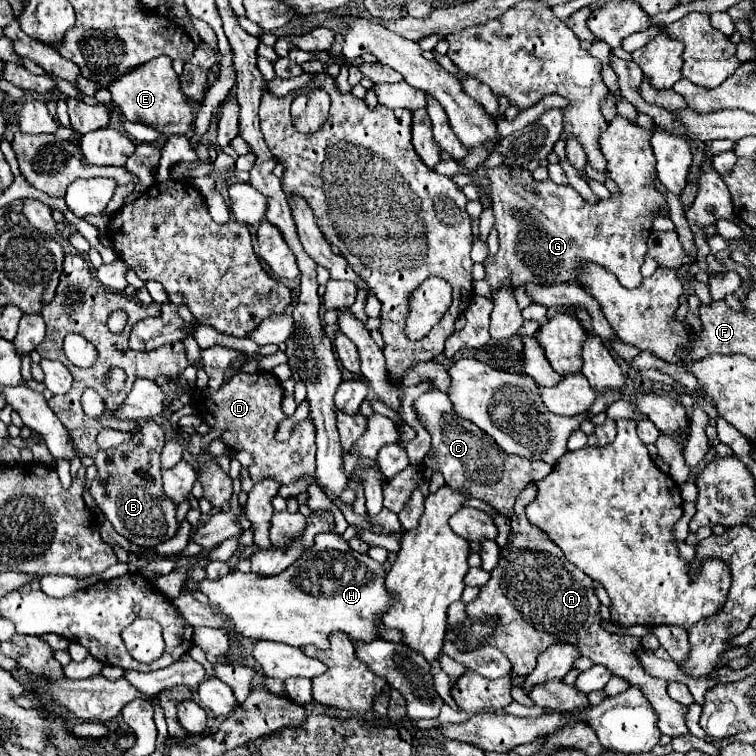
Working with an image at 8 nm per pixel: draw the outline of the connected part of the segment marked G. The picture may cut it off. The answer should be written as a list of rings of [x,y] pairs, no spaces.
[[[617,115],[607,131],[601,135],[601,151],[609,161],[609,175],[619,185],[619,195],[613,195],[609,201],[599,201],[597,205],[589,205],[581,199],[581,195],[573,187],[553,185],[553,181],[535,181],[531,171],[527,169],[509,169],[509,167],[491,167],[487,169],[489,187],[491,187],[491,203],[495,215],[495,227],[499,231],[499,251],[493,261],[483,261],[485,279],[491,287],[491,299],[499,291],[501,281],[509,281],[509,285],[561,285],[561,283],[577,283],[575,269],[581,263],[597,263],[603,269],[611,271],[623,287],[639,287],[641,285],[641,265],[647,253],[647,239],[651,233],[651,223],[655,219],[655,209],[665,207],[665,197],[653,189],[653,173],[655,173],[655,157],[651,149],[651,133],[639,125],[631,125],[625,117]]]

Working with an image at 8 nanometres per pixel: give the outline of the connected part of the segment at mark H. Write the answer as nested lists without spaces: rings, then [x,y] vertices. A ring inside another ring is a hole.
[[[321,533],[299,561],[275,577],[235,569],[217,581],[209,581],[207,577],[203,581],[187,581],[171,603],[191,627],[225,629],[229,623],[231,633],[237,637],[327,649],[331,631],[345,631],[351,639],[361,641],[377,637],[375,617],[389,609],[391,597],[385,589],[385,569],[381,563],[369,555],[355,553],[341,535]],[[193,591],[203,593],[207,603],[199,603]]]

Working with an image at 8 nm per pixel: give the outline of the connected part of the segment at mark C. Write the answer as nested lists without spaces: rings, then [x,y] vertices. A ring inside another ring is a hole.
[[[429,391],[415,401],[419,421],[427,427],[433,437],[433,457],[423,459],[423,467],[429,471],[439,471],[445,483],[455,491],[467,491],[467,495],[481,499],[499,513],[511,517],[513,503],[517,495],[525,489],[529,481],[541,481],[551,473],[551,465],[543,461],[531,461],[519,455],[509,455],[499,449],[491,437],[487,437],[477,425],[463,421],[443,391]]]

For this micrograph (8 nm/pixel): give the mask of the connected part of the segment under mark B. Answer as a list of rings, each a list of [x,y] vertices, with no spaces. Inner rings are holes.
[[[145,421],[131,441],[99,451],[95,465],[99,469],[89,491],[95,497],[103,515],[113,523],[115,531],[139,547],[155,547],[177,535],[179,523],[175,519],[175,501],[163,497],[159,455],[165,445],[163,429],[155,421]]]

